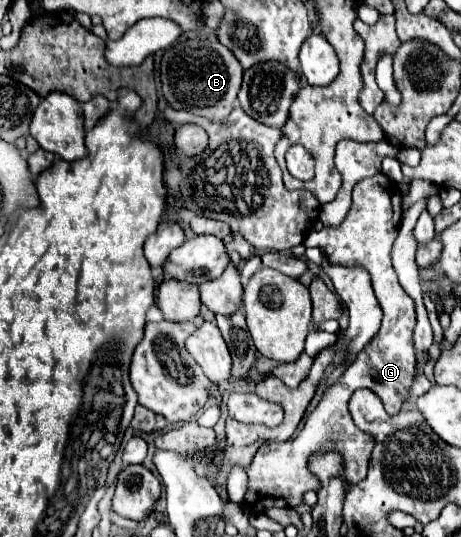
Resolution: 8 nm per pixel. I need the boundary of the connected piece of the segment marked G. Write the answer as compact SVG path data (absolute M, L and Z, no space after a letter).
M387 176L359 180L353 188L353 206L345 222L339 228L309 232L303 242L307 248L323 250L323 254L333 264L361 264L371 274L373 290L383 310L383 320L375 338L363 348L363 352L357 354L357 358L347 366L339 380L325 390L323 400L309 414L299 436L287 442L267 442L257 450L251 466L247 468L247 490L253 490L259 498L273 498L273 506L297 508L303 504L305 492L319 490L319 480L309 472L307 458L311 458L311 454L315 454L323 442L337 442L335 446L339 446L339 454L343 454L343 478L347 478L347 484L361 482L367 476L367 464L375 440L371 434L365 434L353 424L353 418L347 410L347 402L357 388L369 388L375 392L381 398L387 414L397 414L403 408L403 400L407 398L407 390L415 374L415 350L411 342L415 328L415 304L399 286L397 274L391 266L391 246L397 238L401 222L399 200L401 192L397 184Z

